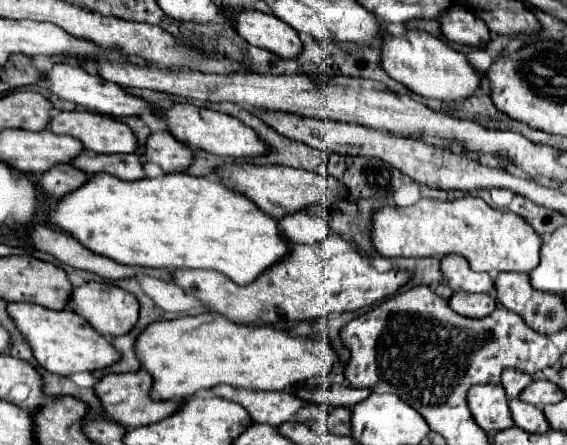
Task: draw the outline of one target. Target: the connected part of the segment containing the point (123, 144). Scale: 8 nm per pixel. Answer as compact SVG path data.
M61 111L49 119L49 129L53 133L79 139L85 151L93 153L133 153L137 149L133 131L109 115L89 111Z

